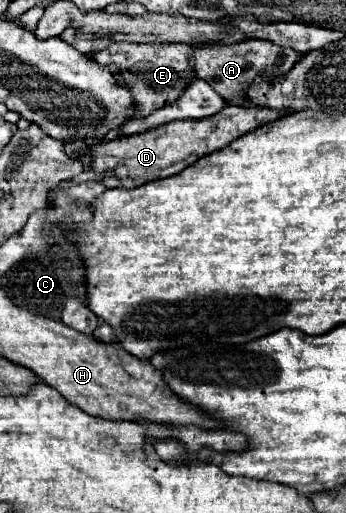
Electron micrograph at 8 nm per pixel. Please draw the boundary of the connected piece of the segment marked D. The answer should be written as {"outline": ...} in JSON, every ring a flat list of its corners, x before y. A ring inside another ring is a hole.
{"outline":[[224,106,218,114,204,118,204,120,174,120,156,128,150,128,136,136,116,138,110,142,102,142,96,146,90,146,88,152,92,156,90,168,96,174,112,172,124,188,136,188,140,184,160,180,164,176,174,176,176,172,182,172,190,164,194,164,198,158,228,146,238,136,254,130,254,126,262,126,268,120,276,120,288,112,278,112,270,108,258,108,258,106]]}

